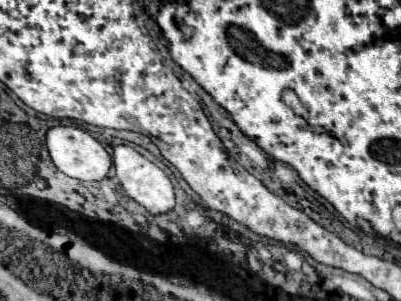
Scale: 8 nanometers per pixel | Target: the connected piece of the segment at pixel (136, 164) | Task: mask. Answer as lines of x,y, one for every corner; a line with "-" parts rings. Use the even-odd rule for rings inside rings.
125,144
115,146
113,164
115,164
117,178
119,178
125,194
129,198
133,198
137,204
141,204
149,214
157,216
157,214
171,212
175,208
175,192
173,192
173,184
171,184
169,176
159,166
155,166
145,156
141,156
137,150
133,150
131,146
125,146

